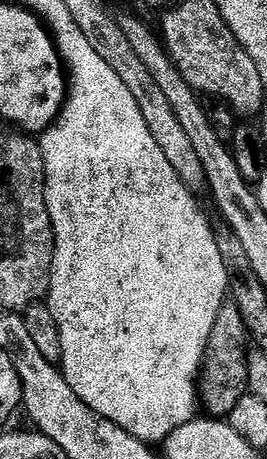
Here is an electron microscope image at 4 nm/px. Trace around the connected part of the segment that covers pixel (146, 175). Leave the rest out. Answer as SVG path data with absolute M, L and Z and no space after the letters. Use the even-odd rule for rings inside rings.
M74 24L67 26L68 33L56 33L54 40L60 52L61 62L66 70L66 96L64 106L56 121L39 134L40 150L44 160L44 190L46 191L46 207L50 211L50 223L54 231L54 259L46 304L54 315L61 335L60 362L58 368L63 373L66 383L70 383L70 391L97 413L102 419L110 419L110 423L118 423L122 431L130 431L140 441L162 443L182 423L193 420L198 413L198 382L200 366L204 364L206 343L210 339L210 331L214 327L214 319L218 319L218 311L226 303L228 292L228 276L226 267L222 267L222 255L218 251L218 243L212 234L210 221L200 214L196 206L193 190L184 186L182 179L173 173L170 159L162 155L158 143L150 135L150 127L146 127L146 119L142 119L142 111L138 111L138 103L134 103L134 95L118 79L118 75L110 67L110 63L102 60L102 55L90 47L90 42L82 31Z

